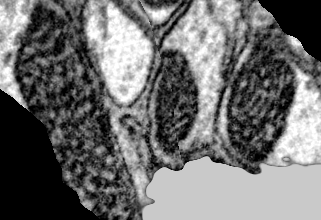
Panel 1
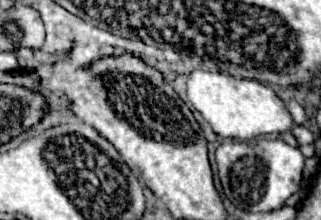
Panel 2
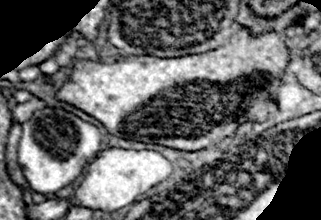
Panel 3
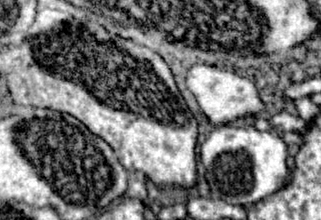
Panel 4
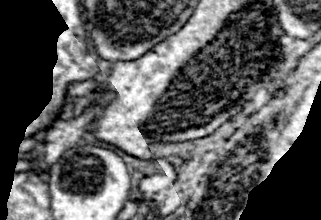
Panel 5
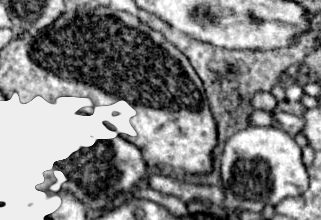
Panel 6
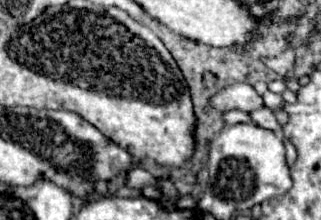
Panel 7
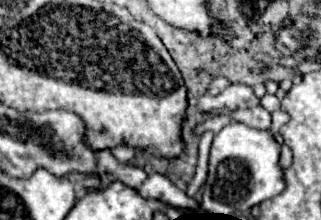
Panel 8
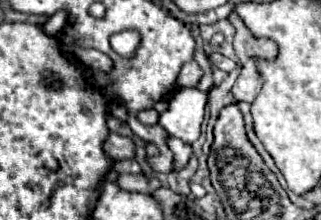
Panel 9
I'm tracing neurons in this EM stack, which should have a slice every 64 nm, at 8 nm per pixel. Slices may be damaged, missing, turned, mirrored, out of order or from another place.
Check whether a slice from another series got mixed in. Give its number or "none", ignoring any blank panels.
9

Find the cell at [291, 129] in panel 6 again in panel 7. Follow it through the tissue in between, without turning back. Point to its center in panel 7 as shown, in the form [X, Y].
[264, 118]

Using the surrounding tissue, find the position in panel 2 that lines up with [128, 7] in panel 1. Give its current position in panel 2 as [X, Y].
[265, 141]

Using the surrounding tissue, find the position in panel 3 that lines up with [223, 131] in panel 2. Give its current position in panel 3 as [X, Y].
[108, 152]

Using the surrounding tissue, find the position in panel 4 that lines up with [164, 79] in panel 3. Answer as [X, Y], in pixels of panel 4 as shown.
[123, 128]

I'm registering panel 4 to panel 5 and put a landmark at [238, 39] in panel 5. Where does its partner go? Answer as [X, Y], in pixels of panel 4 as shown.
[59, 58]

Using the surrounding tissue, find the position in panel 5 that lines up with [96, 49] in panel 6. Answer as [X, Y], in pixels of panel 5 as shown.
[244, 53]

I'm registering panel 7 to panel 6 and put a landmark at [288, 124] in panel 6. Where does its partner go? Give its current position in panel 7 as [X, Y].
[275, 122]

